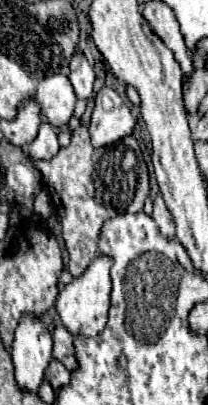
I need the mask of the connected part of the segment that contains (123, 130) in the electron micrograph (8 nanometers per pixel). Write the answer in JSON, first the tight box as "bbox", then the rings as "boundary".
{"bbox":[89,87,135,147],"boundary":[[[101,87],[95,99],[95,109],[89,123],[89,135],[93,147],[111,145],[125,135],[131,135],[135,119],[125,101],[111,89]]]}

